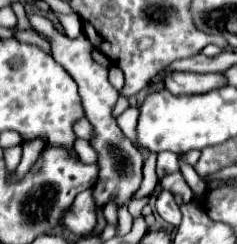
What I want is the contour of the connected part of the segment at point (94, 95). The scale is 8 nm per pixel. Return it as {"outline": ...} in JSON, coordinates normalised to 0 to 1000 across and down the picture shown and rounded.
{"outline":[[[127,66],[118,74],[127,98],[143,107],[143,123],[194,139],[211,156],[219,180],[219,238],[312,320],[312,336],[329,344],[329,385],[346,402],[346,443],[354,443],[354,475],[371,484],[371,500],[397,525],[397,557],[380,566],[380,598],[405,615],[414,631],[414,738],[388,770],[388,803],[397,803],[397,836],[405,852],[439,852],[464,820],[481,820],[481,836],[498,852],[515,852],[523,836],[540,836],[565,795],[591,770],[599,746],[599,680],[608,680],[608,631],[515,549],[506,516],[489,508],[489,484],[473,475],[473,443],[498,410],[498,377],[473,361],[473,344],[456,336],[456,279],[405,262],[388,246],[388,180],[371,172],[371,156],[329,148],[312,164],[278,156],[262,131],[236,123],[228,90],[186,74],[186,66]]]}

